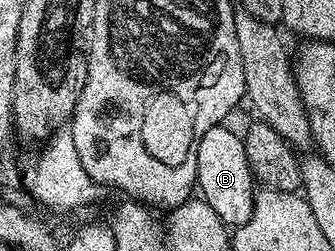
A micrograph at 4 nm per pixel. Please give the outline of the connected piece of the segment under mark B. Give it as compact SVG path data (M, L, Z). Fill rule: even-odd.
M226 124L215 125L205 135L197 147L197 175L195 183L198 196L222 219L228 227L238 227L249 223L255 210L257 182L251 175L251 168L243 150L243 138L237 132L227 129Z

